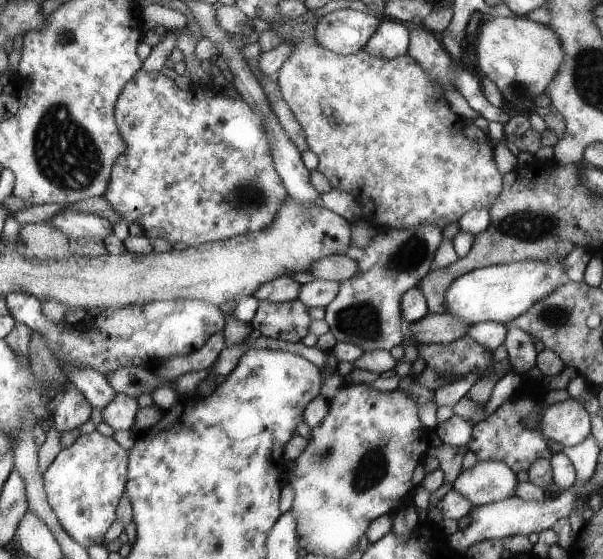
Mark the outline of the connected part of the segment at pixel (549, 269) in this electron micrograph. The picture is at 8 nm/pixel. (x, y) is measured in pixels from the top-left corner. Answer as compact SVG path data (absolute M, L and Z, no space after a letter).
M548 258L545 261L519 260L510 264L493 264L475 268L459 276L444 291L445 313L458 317L467 326L477 322L491 320L507 324L535 301L549 295L565 281L561 260Z

